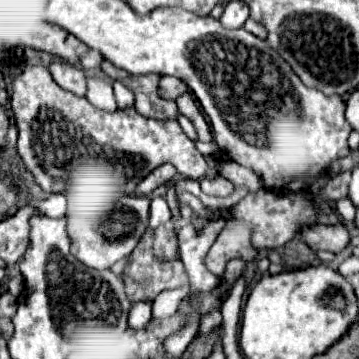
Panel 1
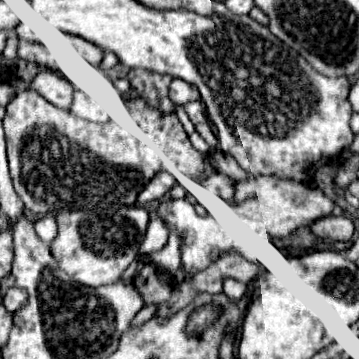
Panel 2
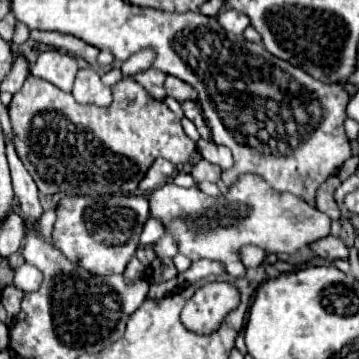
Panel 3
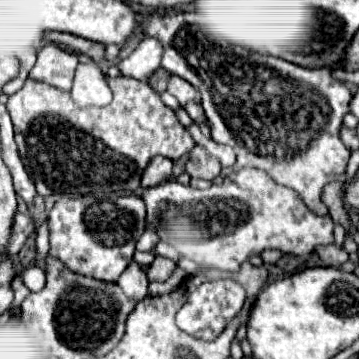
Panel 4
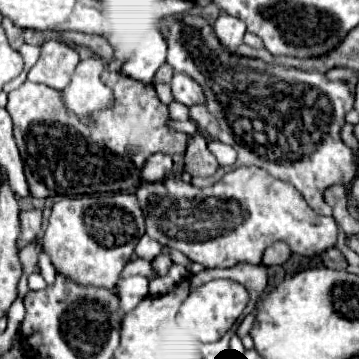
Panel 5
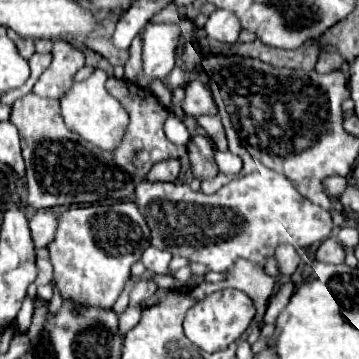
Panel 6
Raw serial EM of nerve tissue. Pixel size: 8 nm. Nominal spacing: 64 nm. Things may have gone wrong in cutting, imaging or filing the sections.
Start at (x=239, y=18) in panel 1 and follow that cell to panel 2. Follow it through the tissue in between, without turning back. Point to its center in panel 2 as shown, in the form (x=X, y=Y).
(x=239, y=2)

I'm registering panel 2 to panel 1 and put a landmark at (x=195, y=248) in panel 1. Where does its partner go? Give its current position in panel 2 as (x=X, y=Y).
(x=192, y=262)

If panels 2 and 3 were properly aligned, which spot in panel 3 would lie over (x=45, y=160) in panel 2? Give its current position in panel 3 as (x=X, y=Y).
(x=54, y=141)

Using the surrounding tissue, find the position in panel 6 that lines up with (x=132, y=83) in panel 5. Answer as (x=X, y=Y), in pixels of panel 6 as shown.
(x=138, y=92)

